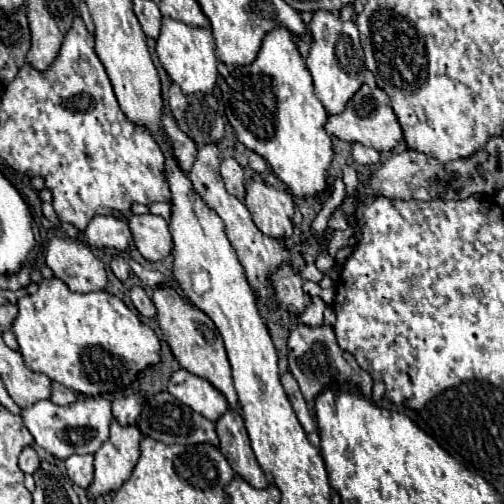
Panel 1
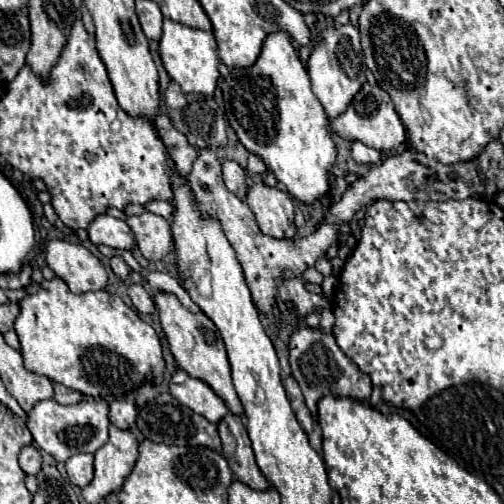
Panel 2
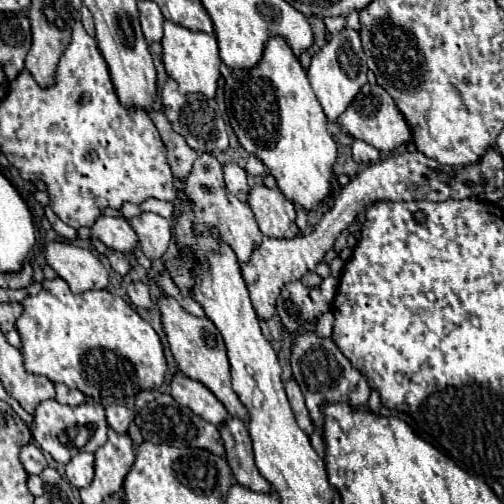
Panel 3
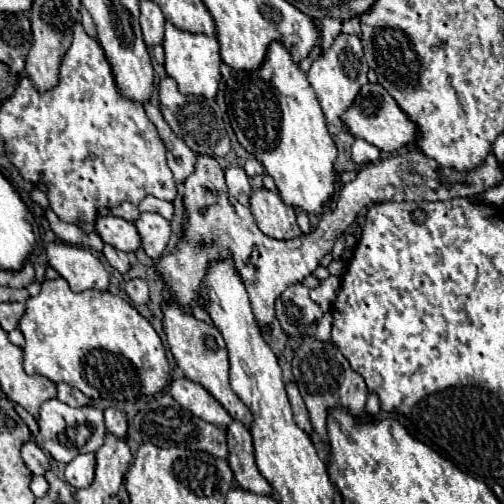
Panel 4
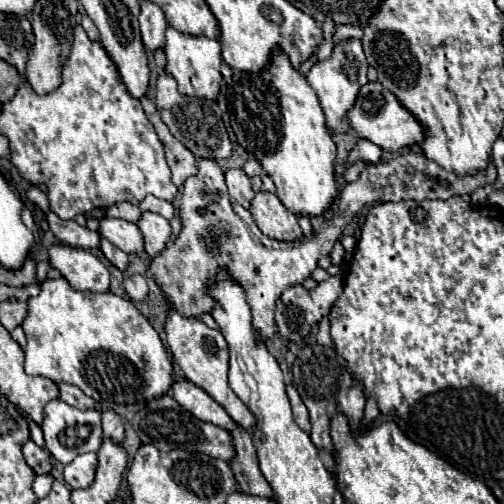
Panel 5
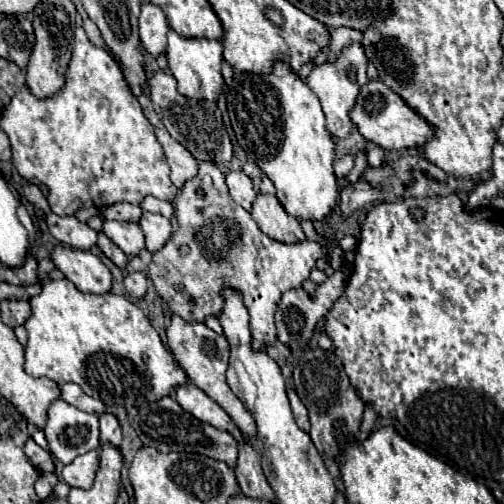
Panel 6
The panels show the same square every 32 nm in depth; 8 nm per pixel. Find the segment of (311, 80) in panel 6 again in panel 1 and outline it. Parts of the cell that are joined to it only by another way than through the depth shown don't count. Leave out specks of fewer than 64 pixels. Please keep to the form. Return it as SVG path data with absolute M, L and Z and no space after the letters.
M318 10L314 12L314 18L310 22L310 32L312 32L312 48L306 58L306 68L312 74L314 82L314 92L318 100L324 104L328 114L340 114L348 100L360 90L364 84L364 52L360 46L360 36L356 24L342 22L338 12L324 12Z

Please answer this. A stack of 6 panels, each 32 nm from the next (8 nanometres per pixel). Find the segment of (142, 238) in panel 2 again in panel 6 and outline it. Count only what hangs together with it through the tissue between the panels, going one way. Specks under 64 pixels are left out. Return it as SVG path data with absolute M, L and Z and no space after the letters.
M144 212L140 218L140 228L144 230L144 236L146 236L146 248L152 254L158 252L168 242L168 238L172 236L170 220L164 218L162 214Z

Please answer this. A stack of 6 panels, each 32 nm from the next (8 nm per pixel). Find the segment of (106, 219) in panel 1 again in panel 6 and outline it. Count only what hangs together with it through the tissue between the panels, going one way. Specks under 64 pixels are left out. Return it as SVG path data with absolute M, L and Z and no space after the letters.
M106 220L104 228L106 236L118 244L118 248L128 256L138 256L146 246L144 246L144 234L142 228L136 222L118 222L118 220Z

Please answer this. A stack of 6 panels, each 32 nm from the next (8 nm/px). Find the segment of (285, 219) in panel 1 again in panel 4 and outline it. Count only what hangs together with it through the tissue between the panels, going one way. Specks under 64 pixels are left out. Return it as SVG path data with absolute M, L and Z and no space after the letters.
M264 188L256 190L250 198L250 212L258 228L270 238L292 240L302 236L296 224L294 210L282 202L278 192L270 192Z

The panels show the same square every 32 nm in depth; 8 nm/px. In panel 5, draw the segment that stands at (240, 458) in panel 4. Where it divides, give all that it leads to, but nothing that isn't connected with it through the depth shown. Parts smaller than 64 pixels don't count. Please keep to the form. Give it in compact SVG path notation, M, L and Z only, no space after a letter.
M240 426L232 432L232 444L236 448L236 458L232 462L232 470L236 476L236 482L244 494L262 496L262 498L274 498L274 492L266 478L260 472L256 448L252 444L252 436L244 432Z

